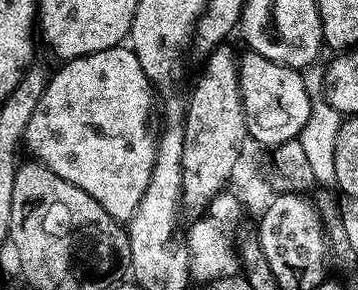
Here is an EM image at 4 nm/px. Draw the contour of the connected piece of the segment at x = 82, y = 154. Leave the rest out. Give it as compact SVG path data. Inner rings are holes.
M122 44L63 61L59 66L62 67L55 74L49 75L44 96L40 96L40 104L36 104L32 120L28 120L25 149L30 149L31 159L43 162L60 180L68 180L68 184L88 192L108 216L129 223L144 197L144 188L148 188L148 180L152 180L152 164L158 151L156 130L150 127L150 113L156 110L156 91L150 78L144 76L133 49Z

